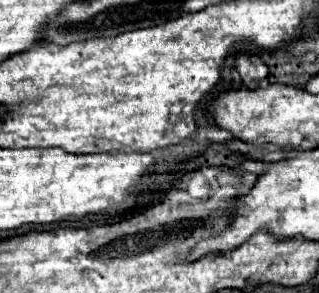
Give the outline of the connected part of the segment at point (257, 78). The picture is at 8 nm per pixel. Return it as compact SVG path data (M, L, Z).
M244 50L236 54L236 70L240 72L246 88L258 88L268 76L268 66L256 54L248 54Z

